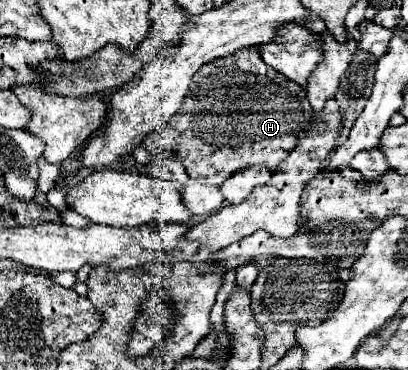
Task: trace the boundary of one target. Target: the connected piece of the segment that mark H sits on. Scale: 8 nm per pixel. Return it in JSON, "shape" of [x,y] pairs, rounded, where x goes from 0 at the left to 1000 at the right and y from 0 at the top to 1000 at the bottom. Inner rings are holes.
{"shape":[[[603,127],[564,154],[544,154],[490,181],[451,262],[456,268],[441,300],[431,300],[417,332],[373,354],[373,365],[353,376],[348,397],[377,424],[402,419],[441,435],[461,473],[500,500],[539,500],[549,484],[559,484],[559,473],[569,473],[569,462],[583,462],[608,441],[657,441],[657,451],[672,462],[676,441],[691,441],[716,403],[725,365],[745,349],[745,338],[760,332],[760,311],[770,311],[750,268],[750,246],[701,214],[691,197],[657,181],[637,159],[637,138],[627,127]]]}

